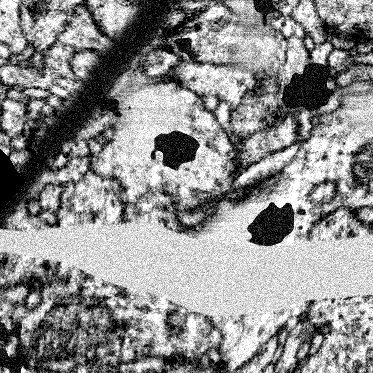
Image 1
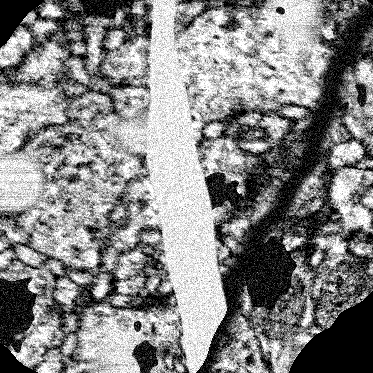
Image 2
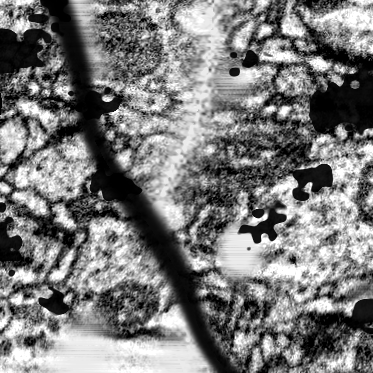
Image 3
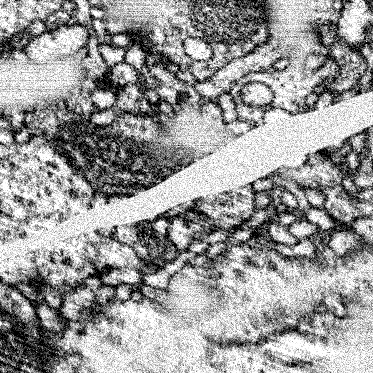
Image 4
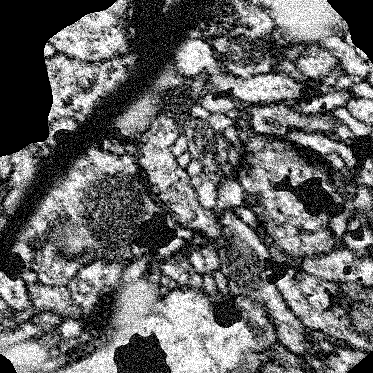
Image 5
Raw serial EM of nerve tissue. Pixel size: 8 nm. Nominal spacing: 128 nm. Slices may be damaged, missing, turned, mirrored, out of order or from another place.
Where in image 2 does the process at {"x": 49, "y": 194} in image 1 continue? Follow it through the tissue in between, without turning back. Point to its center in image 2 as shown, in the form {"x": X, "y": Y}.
{"x": 82, "y": 278}

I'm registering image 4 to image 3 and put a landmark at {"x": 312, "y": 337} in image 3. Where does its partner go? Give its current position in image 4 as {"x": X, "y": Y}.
{"x": 52, "y": 349}

